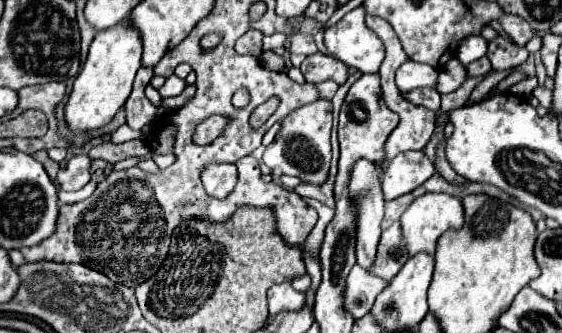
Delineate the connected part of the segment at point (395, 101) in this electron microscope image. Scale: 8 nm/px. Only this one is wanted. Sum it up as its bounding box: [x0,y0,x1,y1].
[367,16,435,160]

